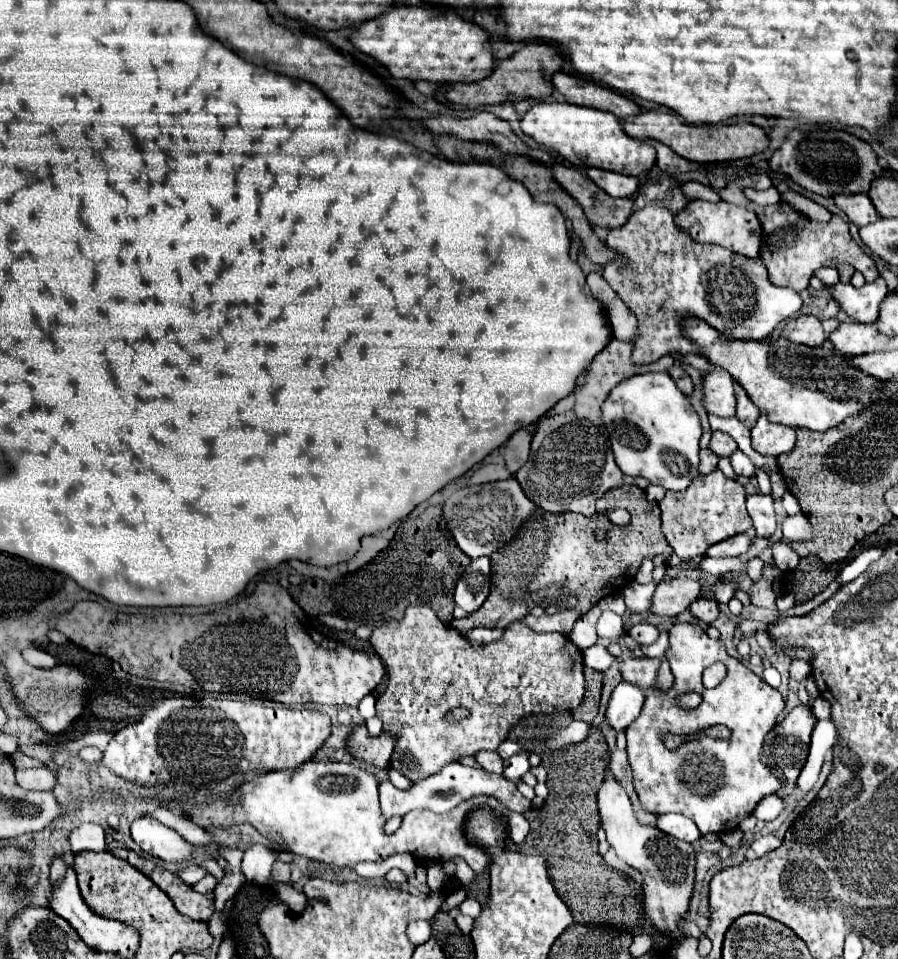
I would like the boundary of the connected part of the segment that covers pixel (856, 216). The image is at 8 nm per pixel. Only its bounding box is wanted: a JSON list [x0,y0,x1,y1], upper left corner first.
[835,193,879,227]

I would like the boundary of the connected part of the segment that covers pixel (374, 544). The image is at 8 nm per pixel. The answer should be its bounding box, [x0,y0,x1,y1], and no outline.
[339,533,389,571]

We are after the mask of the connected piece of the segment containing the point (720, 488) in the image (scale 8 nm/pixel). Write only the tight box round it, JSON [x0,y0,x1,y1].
[659,469,753,559]

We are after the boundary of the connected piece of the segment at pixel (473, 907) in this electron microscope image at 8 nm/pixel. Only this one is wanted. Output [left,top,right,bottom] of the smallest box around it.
[459,899,481,917]

